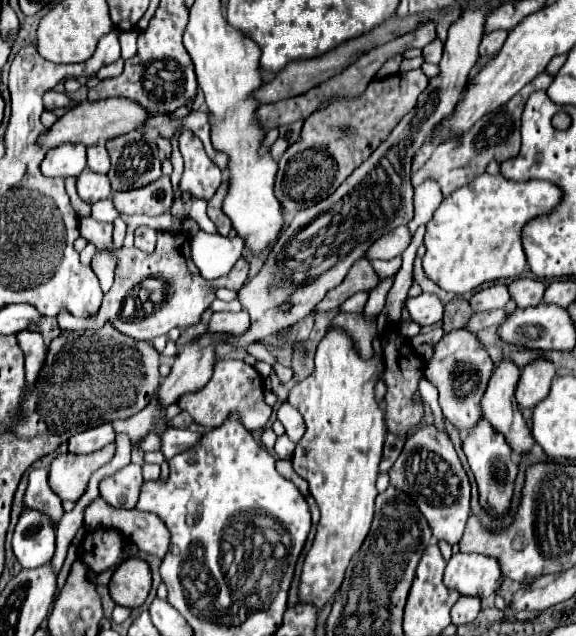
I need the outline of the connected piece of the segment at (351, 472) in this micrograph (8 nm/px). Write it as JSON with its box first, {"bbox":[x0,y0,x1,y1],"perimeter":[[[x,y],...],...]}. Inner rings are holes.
{"bbox":[289,330,387,612],"perimeter":[[[329,330],[317,348],[315,370],[303,382],[295,384],[289,394],[289,404],[303,414],[307,424],[307,432],[293,454],[293,468],[309,482],[309,492],[321,510],[297,594],[299,602],[313,604],[319,612],[339,592],[345,570],[373,522],[375,480],[387,432],[383,408],[373,394],[379,374],[379,356],[373,360],[359,358],[351,338],[343,330]]]}

